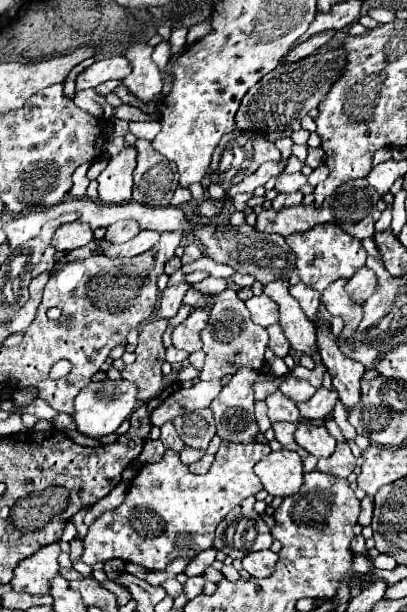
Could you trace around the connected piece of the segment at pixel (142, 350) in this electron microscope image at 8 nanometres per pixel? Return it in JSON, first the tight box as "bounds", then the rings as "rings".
{"bounds":[122,319,168,405],"rings":[[[168,319],[150,321],[140,331],[140,341],[136,345],[136,361],[126,365],[122,371],[122,379],[132,381],[138,387],[136,405],[144,405],[154,397],[160,397],[164,391],[162,385],[162,363],[164,363],[164,347],[162,347],[162,333],[168,329]]]}

